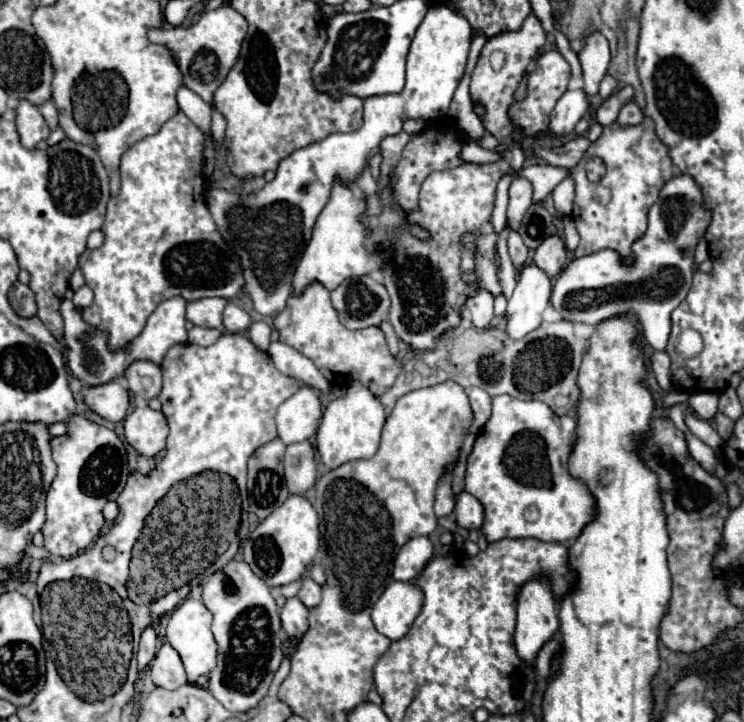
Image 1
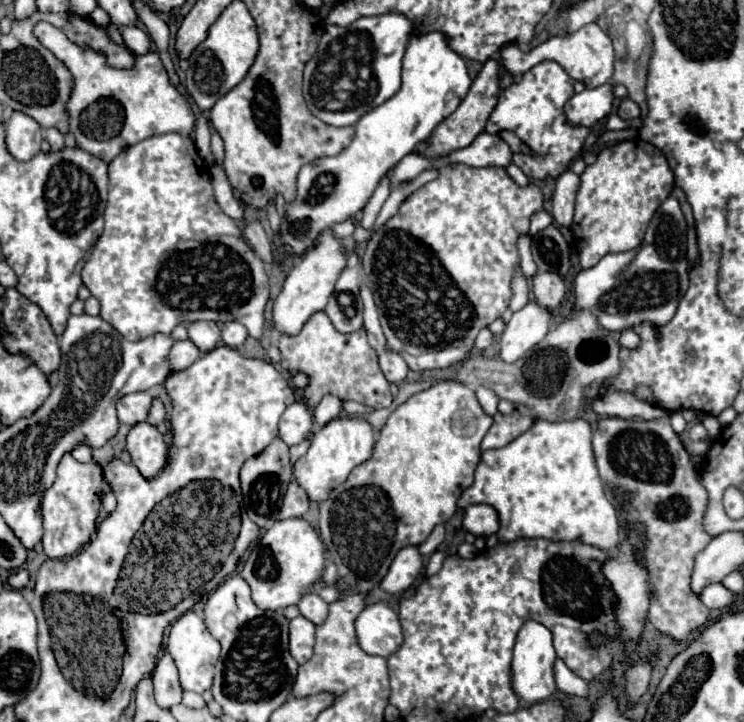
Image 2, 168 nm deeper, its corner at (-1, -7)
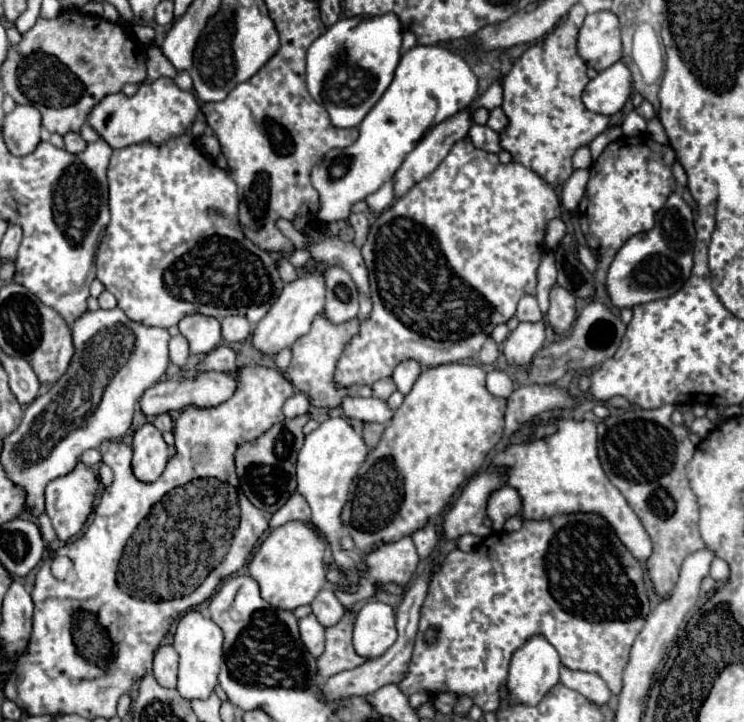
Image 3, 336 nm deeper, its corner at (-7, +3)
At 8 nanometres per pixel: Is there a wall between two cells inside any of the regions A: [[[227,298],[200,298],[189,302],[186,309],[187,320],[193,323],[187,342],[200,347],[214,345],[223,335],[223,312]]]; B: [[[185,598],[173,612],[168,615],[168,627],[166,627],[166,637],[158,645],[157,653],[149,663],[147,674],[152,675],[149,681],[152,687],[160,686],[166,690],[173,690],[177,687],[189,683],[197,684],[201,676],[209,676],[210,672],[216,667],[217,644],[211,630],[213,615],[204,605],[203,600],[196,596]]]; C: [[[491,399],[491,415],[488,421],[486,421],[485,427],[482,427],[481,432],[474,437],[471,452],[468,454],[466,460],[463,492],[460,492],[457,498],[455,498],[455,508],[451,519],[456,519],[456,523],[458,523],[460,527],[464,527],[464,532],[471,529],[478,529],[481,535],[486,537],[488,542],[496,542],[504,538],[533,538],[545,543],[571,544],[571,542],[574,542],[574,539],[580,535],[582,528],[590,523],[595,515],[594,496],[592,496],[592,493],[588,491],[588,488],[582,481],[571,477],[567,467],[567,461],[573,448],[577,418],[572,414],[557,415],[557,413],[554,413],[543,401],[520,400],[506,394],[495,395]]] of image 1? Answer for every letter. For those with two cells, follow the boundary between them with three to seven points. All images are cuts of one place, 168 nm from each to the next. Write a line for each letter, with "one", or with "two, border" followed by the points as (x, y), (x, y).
A: two, border (194, 326), (209, 326), (222, 330)
B: two, border (163, 641), (166, 641), (177, 652), (188, 682)
C: two, border (463, 492), (469, 492), (483, 509), (483, 521), (479, 529)

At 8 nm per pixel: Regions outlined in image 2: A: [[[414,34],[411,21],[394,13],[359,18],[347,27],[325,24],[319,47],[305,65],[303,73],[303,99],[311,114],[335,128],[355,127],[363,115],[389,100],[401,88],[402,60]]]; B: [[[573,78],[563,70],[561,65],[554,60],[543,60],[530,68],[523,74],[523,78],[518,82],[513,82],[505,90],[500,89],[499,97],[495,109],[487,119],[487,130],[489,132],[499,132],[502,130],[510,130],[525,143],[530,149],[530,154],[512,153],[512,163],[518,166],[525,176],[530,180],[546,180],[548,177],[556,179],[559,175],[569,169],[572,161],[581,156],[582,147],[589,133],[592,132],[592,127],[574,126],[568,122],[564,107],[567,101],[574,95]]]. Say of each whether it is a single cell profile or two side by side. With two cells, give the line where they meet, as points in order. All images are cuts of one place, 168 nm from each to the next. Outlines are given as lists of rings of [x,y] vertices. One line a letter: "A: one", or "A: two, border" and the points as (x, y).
A: one
B: one

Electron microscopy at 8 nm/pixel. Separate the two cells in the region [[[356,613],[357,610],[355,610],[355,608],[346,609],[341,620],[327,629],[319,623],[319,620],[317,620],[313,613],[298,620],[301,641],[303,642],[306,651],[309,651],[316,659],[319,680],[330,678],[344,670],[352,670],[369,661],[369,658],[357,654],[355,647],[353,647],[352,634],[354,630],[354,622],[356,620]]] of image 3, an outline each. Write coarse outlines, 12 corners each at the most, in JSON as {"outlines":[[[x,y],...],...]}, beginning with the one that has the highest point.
{"outlines":[[[355,608],[325,629],[316,658],[319,680],[369,661],[357,654],[352,634]],[[311,613],[298,620],[306,651],[318,658],[325,648],[325,627]]]}

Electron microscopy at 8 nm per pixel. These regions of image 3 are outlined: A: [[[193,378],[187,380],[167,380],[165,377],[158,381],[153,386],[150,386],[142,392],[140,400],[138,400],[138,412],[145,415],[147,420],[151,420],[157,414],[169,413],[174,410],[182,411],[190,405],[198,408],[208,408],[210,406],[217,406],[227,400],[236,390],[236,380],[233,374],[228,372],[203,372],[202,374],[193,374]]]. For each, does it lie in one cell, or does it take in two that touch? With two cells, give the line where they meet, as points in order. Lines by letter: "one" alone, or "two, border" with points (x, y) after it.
A: one

